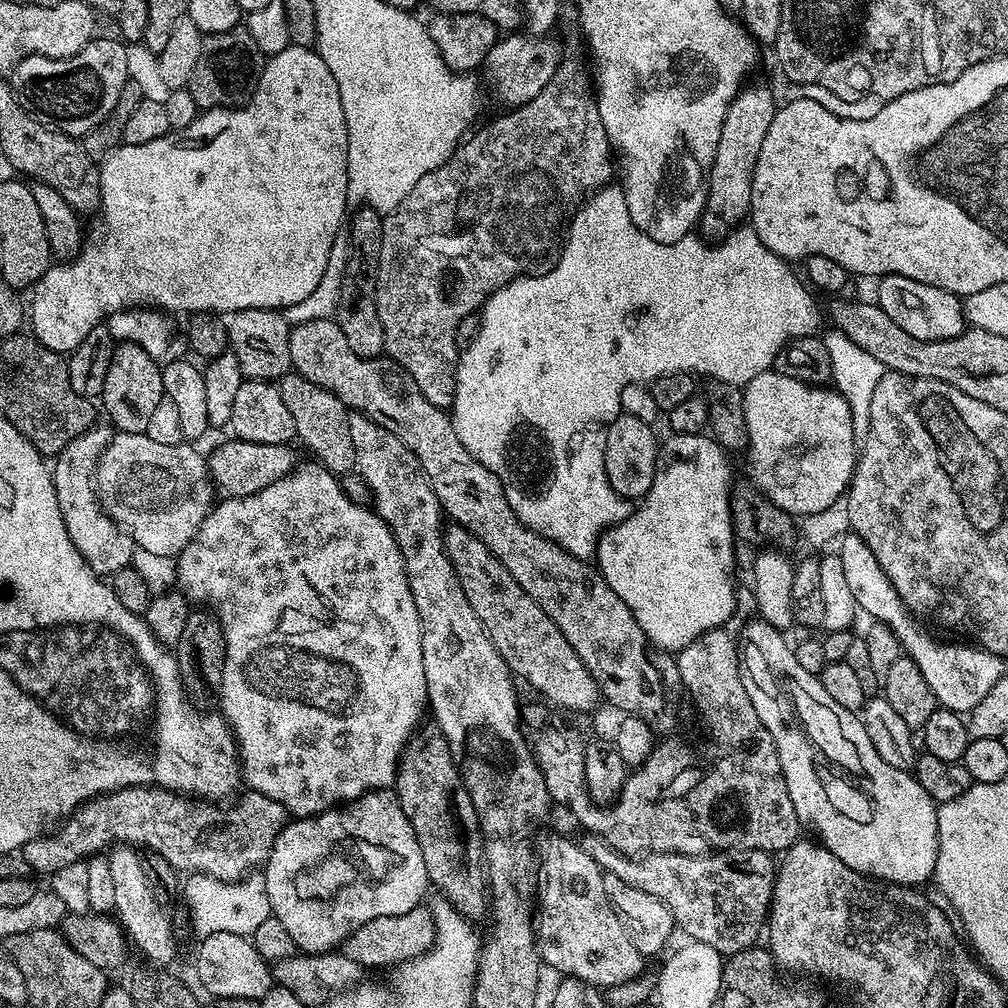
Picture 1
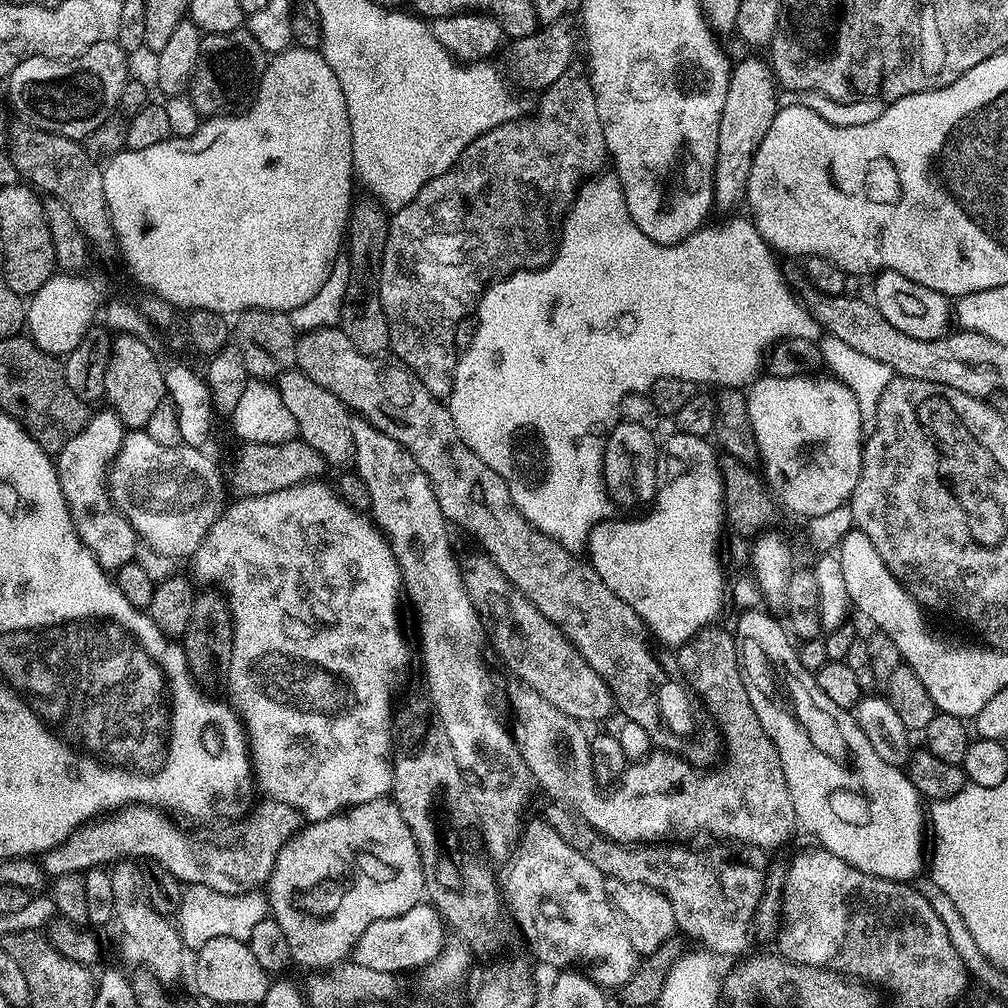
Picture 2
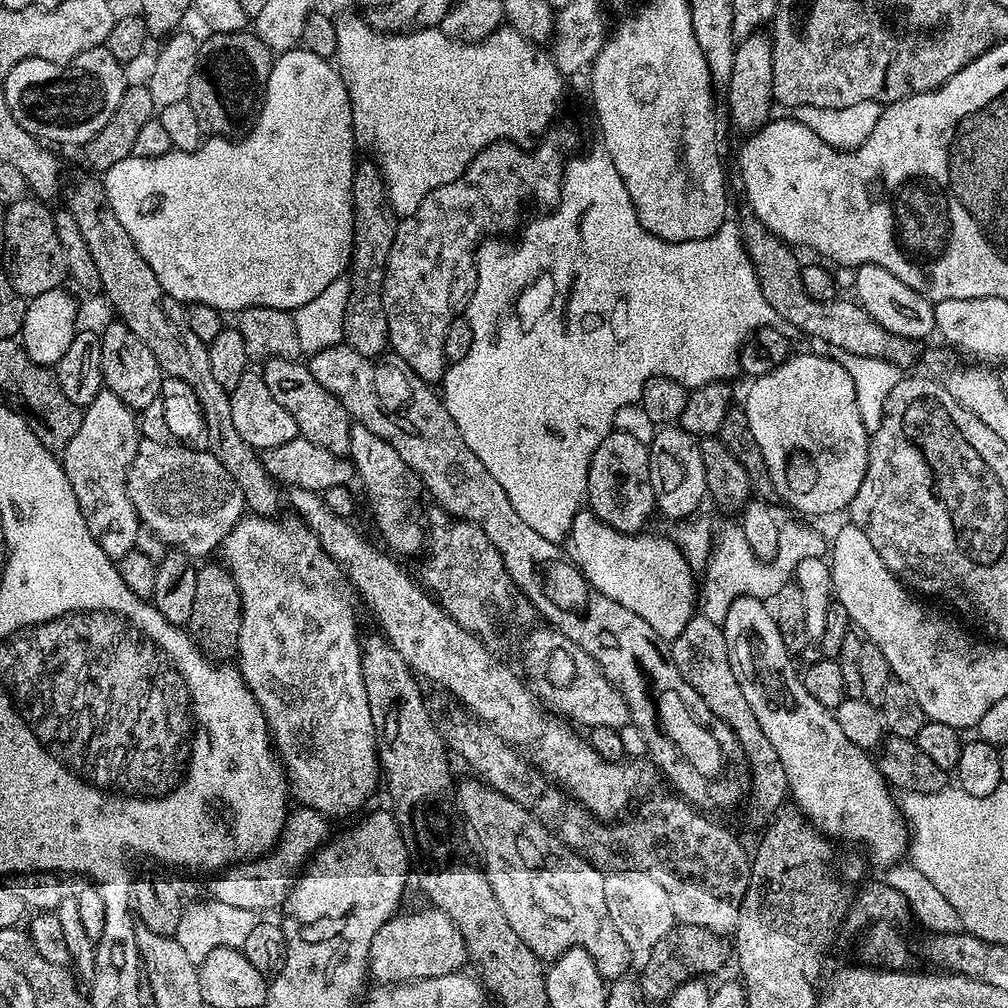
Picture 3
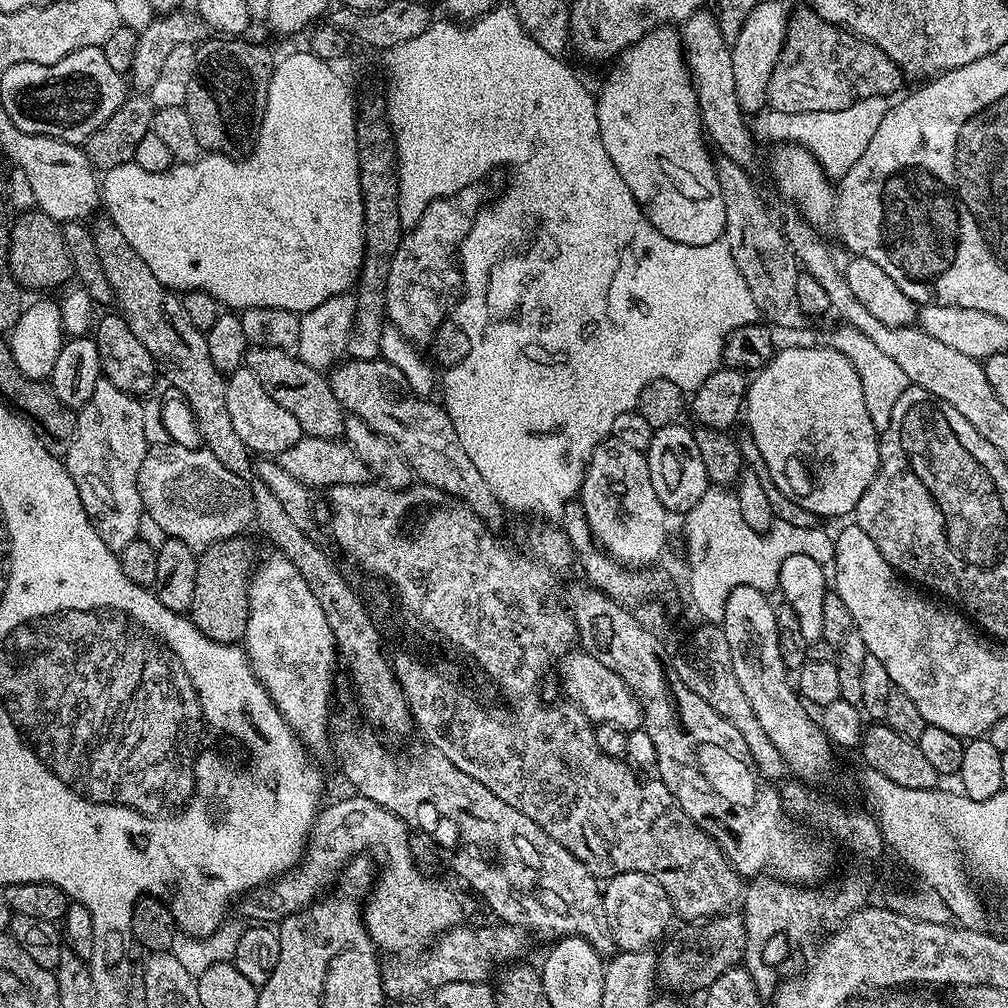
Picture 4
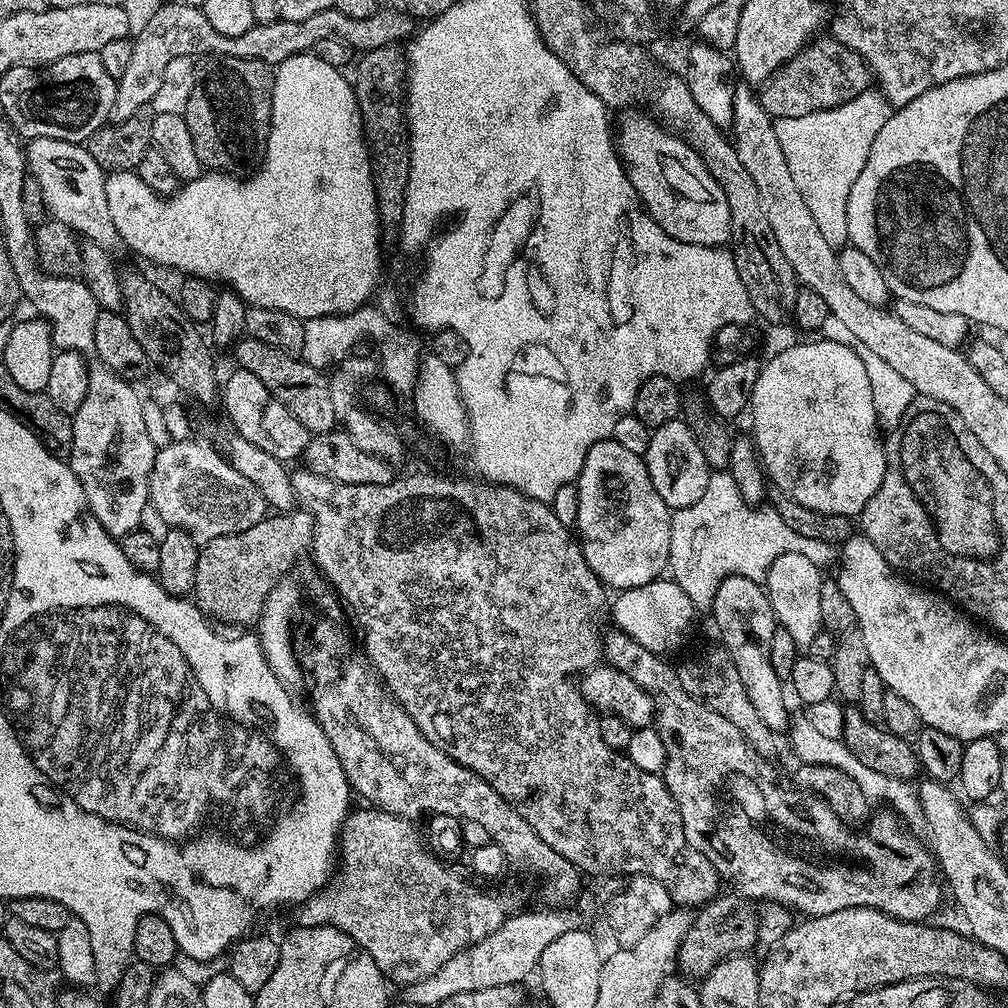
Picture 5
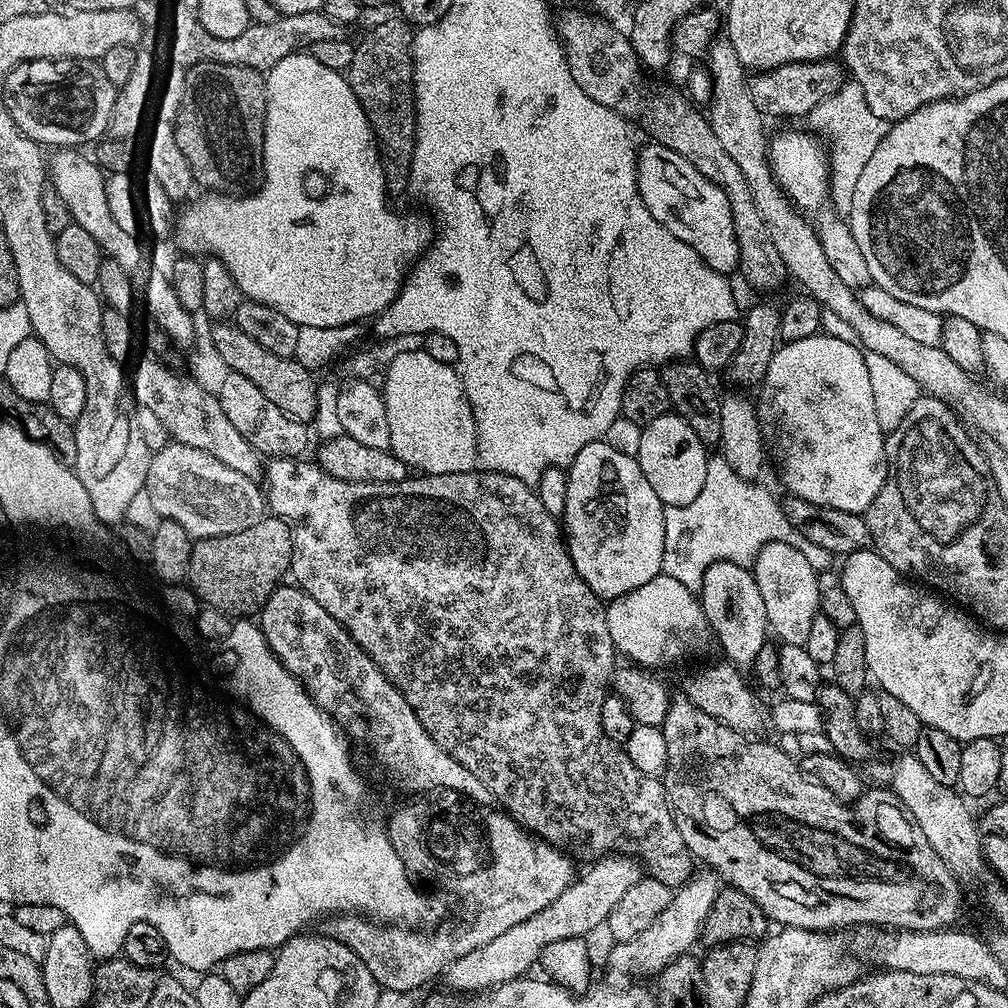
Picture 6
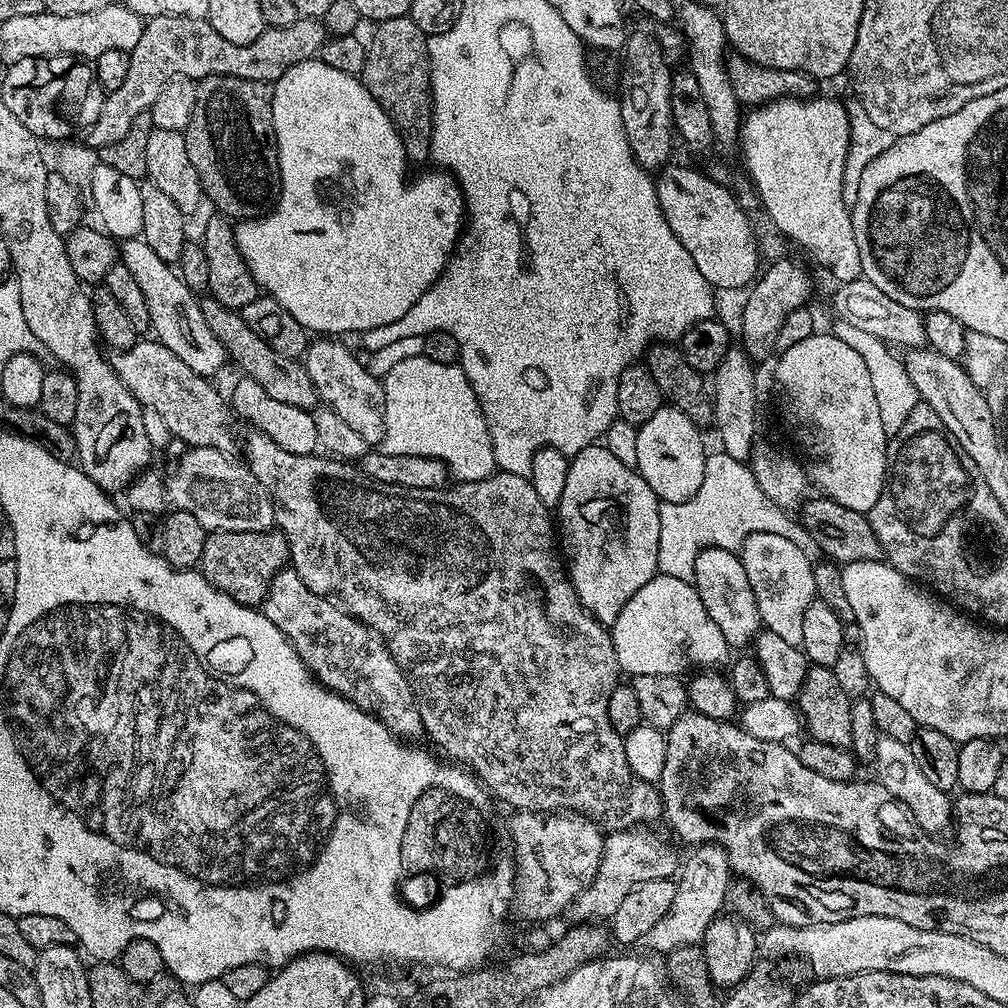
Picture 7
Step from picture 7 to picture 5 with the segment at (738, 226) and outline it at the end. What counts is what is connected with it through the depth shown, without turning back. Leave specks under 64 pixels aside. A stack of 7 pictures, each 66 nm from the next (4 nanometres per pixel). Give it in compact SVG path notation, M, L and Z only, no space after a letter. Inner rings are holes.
M632 112L618 120L618 131L614 136L616 153L624 163L626 174L638 194L644 211L649 212L670 234L670 238L678 238L678 242L690 242L694 246L706 246L707 248L718 248L727 245L731 241L730 234L730 206L726 206L726 194L714 178L710 178L710 170L702 166L702 158L694 154L694 150L681 136L674 136L665 130L651 115L639 116Z

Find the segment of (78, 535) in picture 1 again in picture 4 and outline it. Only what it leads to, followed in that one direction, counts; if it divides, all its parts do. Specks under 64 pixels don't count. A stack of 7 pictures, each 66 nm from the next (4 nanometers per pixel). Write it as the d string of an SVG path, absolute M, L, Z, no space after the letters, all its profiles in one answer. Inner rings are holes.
M101 379L90 394L90 402L79 409L74 438L62 459L74 486L78 486L78 498L98 530L102 542L119 554L140 535L140 519L146 514L138 490L138 470L146 458L150 445L146 442L146 430L142 430L143 403L137 397L126 394L114 386L114 382Z

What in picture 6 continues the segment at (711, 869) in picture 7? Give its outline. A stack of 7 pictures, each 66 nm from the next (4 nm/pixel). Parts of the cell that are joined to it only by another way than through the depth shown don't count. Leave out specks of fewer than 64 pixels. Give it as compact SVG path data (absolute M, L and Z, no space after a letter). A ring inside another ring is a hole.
M712 870L697 871L683 886L675 889L670 906L650 922L649 928L642 930L638 938L630 938L613 943L608 952L608 964L616 972L625 972L628 978L655 977L674 958L689 955L693 951L696 940L701 939L704 923L710 914L710 906L714 906L714 898L718 898L722 881Z

